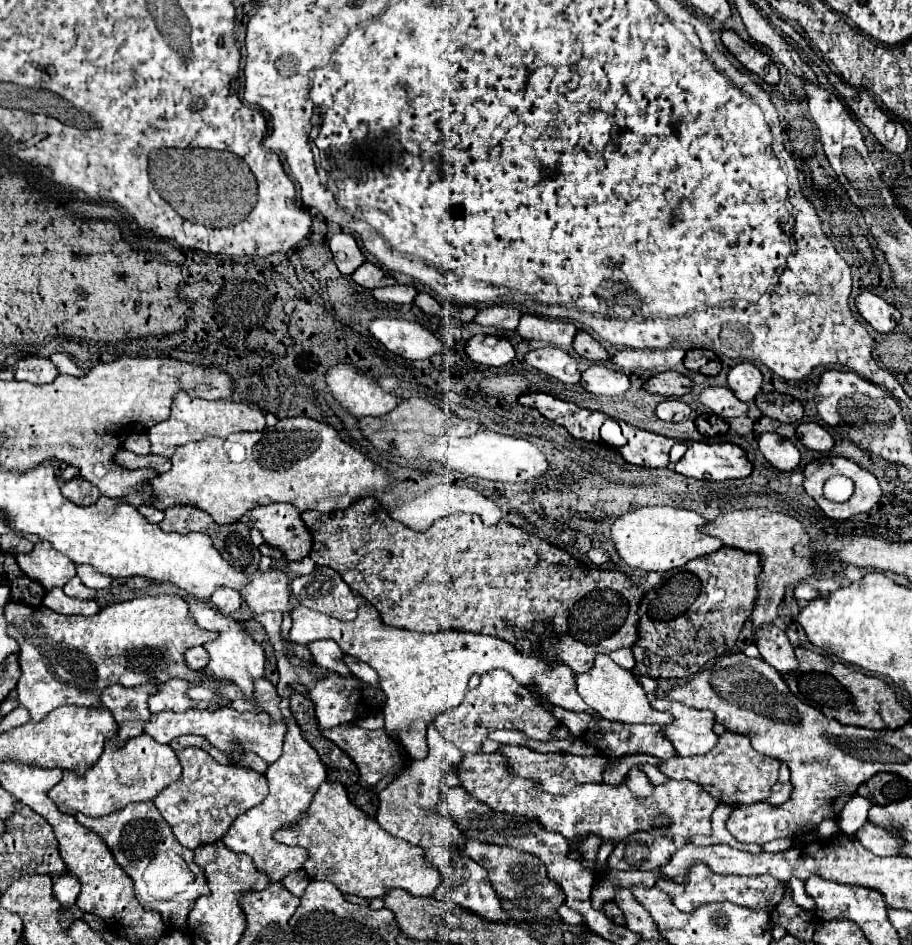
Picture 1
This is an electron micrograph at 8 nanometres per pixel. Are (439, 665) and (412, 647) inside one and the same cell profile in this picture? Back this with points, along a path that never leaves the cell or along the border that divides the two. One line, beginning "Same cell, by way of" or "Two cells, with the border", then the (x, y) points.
Same cell, by way of (424, 657)

